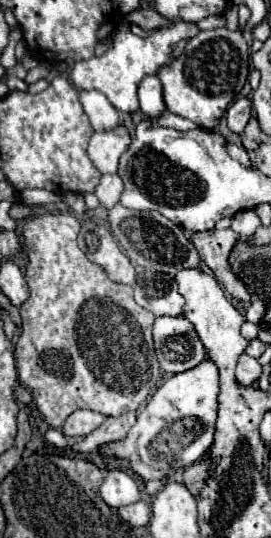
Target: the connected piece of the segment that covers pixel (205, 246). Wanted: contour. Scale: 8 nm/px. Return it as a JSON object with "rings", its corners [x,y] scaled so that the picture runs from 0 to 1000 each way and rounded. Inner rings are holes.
{"rings":[[[782,426],[782,429],[745,429],[708,437],[708,452],[745,481],[804,519],[804,526],[878,559],[923,559],[923,548],[908,533],[863,515],[849,493],[841,493],[841,474],[878,448],[878,433],[856,426]]]}

